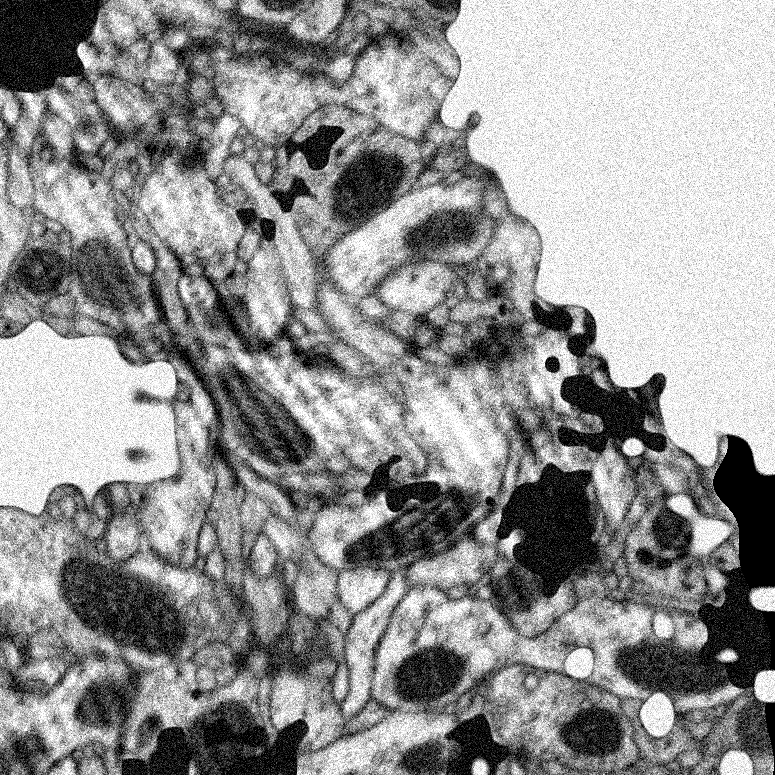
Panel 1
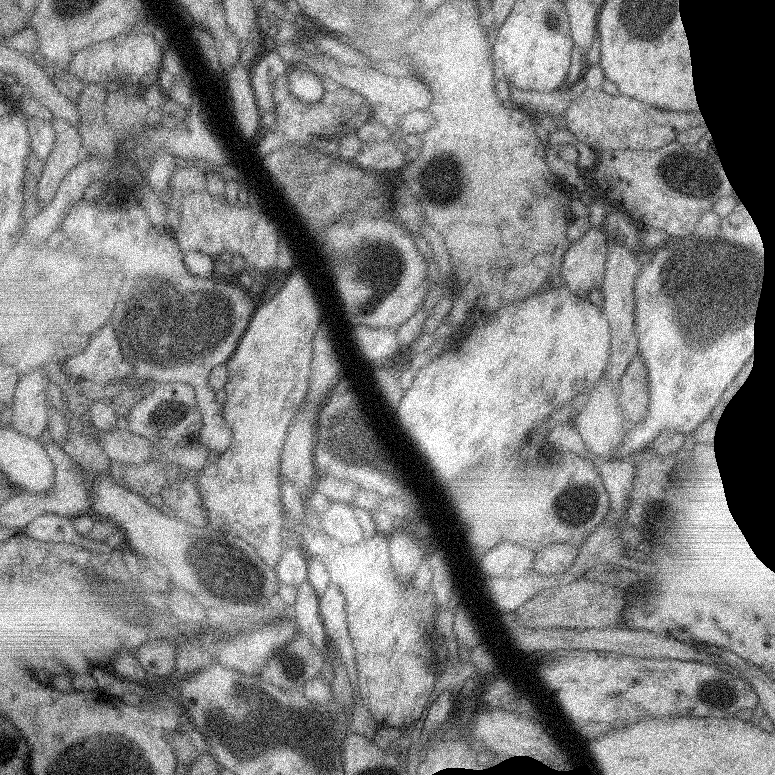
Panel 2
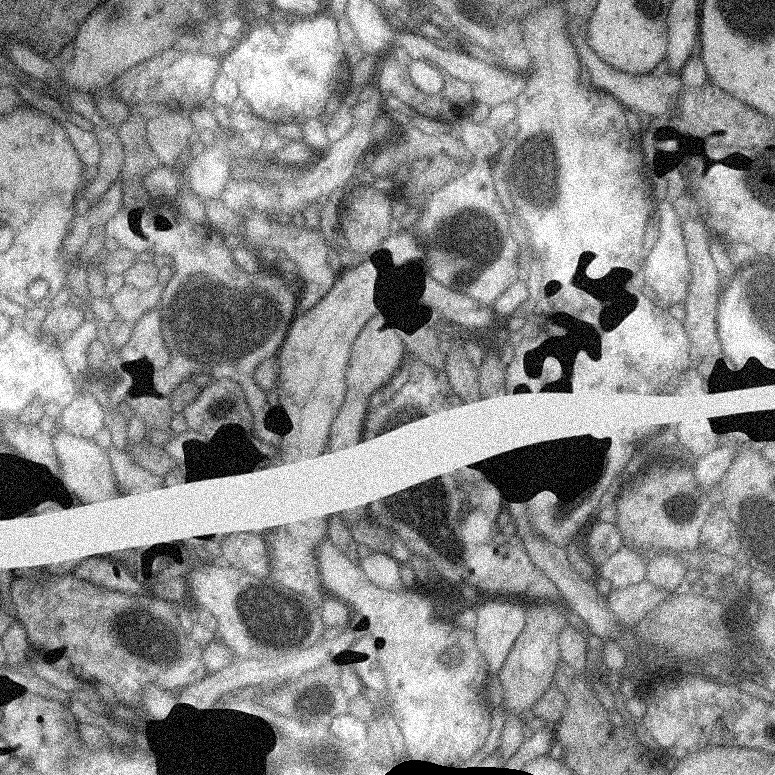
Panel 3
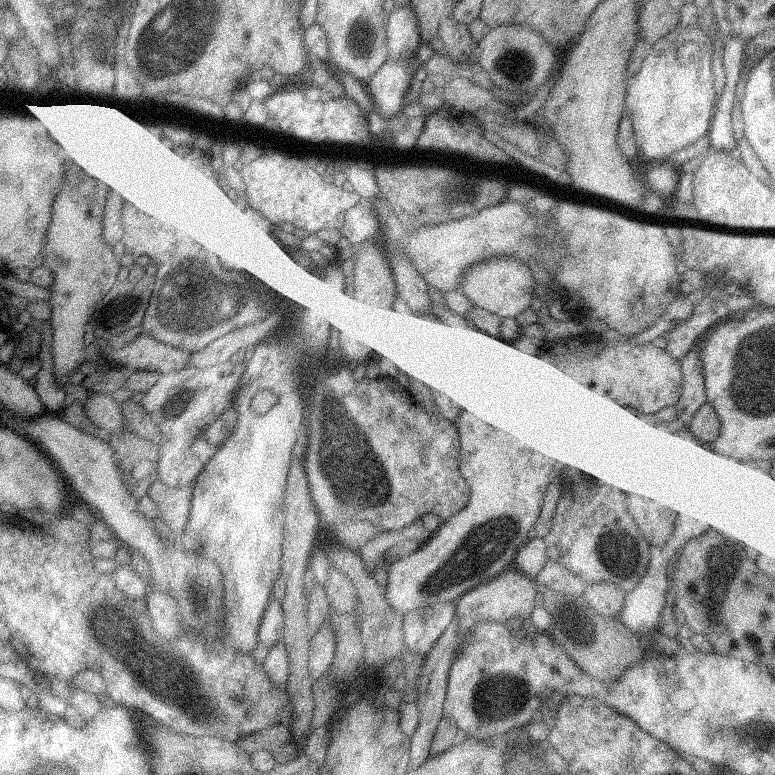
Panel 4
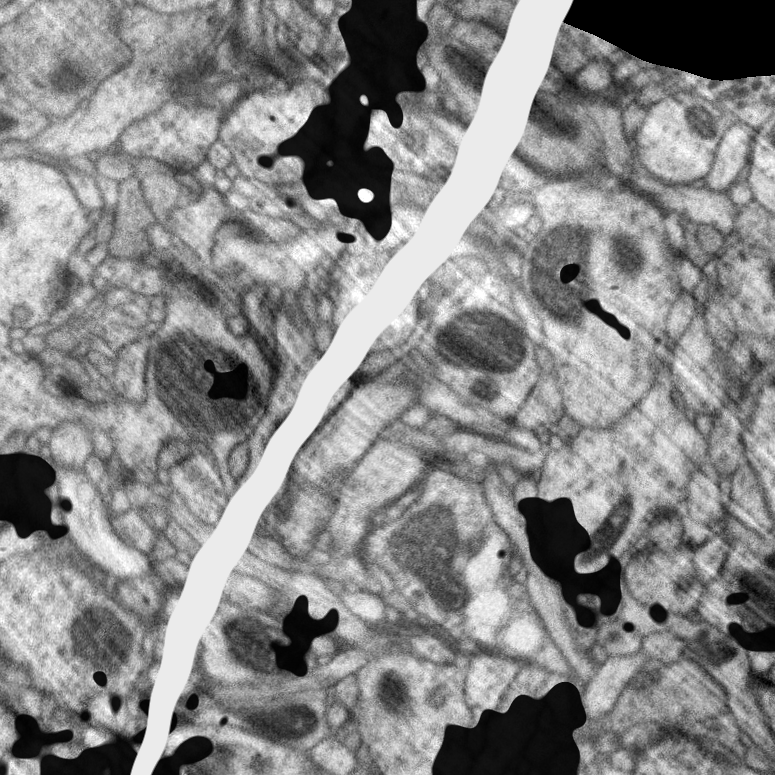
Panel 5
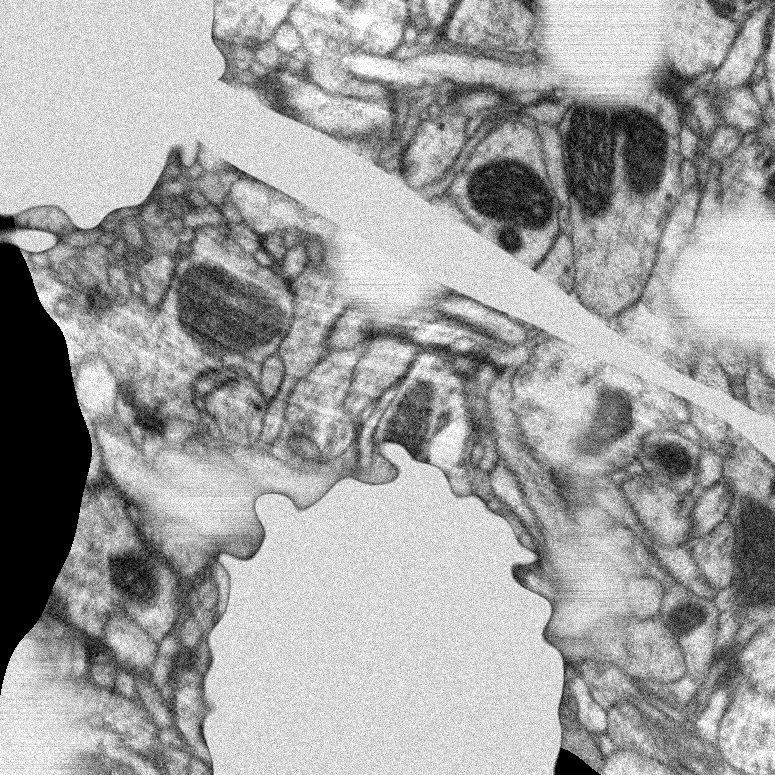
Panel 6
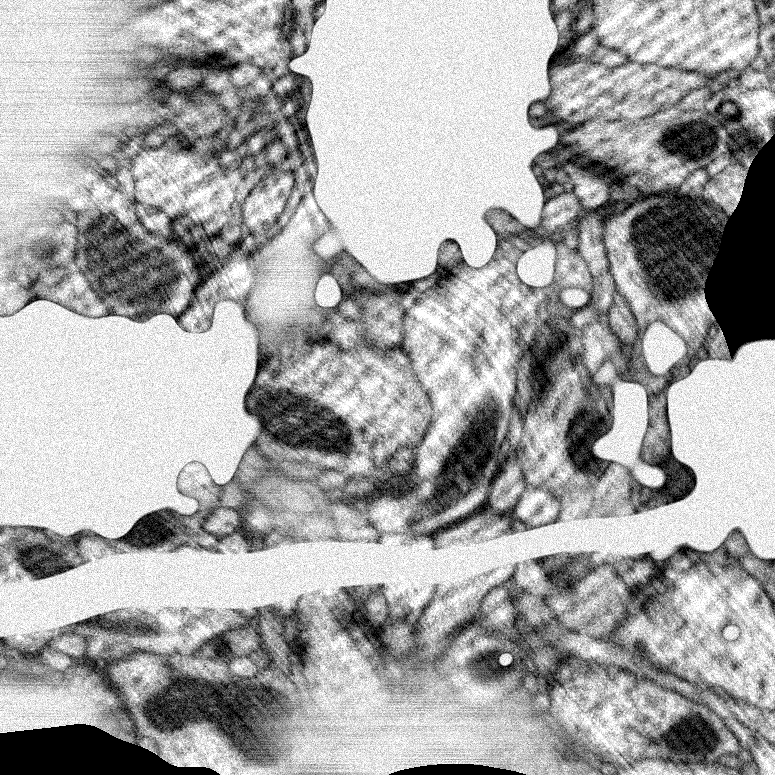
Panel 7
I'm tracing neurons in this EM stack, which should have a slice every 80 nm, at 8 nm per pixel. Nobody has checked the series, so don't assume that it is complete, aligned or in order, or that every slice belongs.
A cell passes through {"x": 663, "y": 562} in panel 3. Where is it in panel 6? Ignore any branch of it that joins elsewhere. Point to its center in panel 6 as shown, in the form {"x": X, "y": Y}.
{"x": 644, "y": 597}

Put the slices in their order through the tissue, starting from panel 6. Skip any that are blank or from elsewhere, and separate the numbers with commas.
6, 5, 3, 2, 7, 4, 1

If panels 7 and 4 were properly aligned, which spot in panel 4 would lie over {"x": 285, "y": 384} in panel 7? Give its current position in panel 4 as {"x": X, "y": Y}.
{"x": 354, "y": 415}

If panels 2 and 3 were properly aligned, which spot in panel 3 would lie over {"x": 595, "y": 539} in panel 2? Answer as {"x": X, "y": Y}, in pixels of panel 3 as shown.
{"x": 701, "y": 542}

